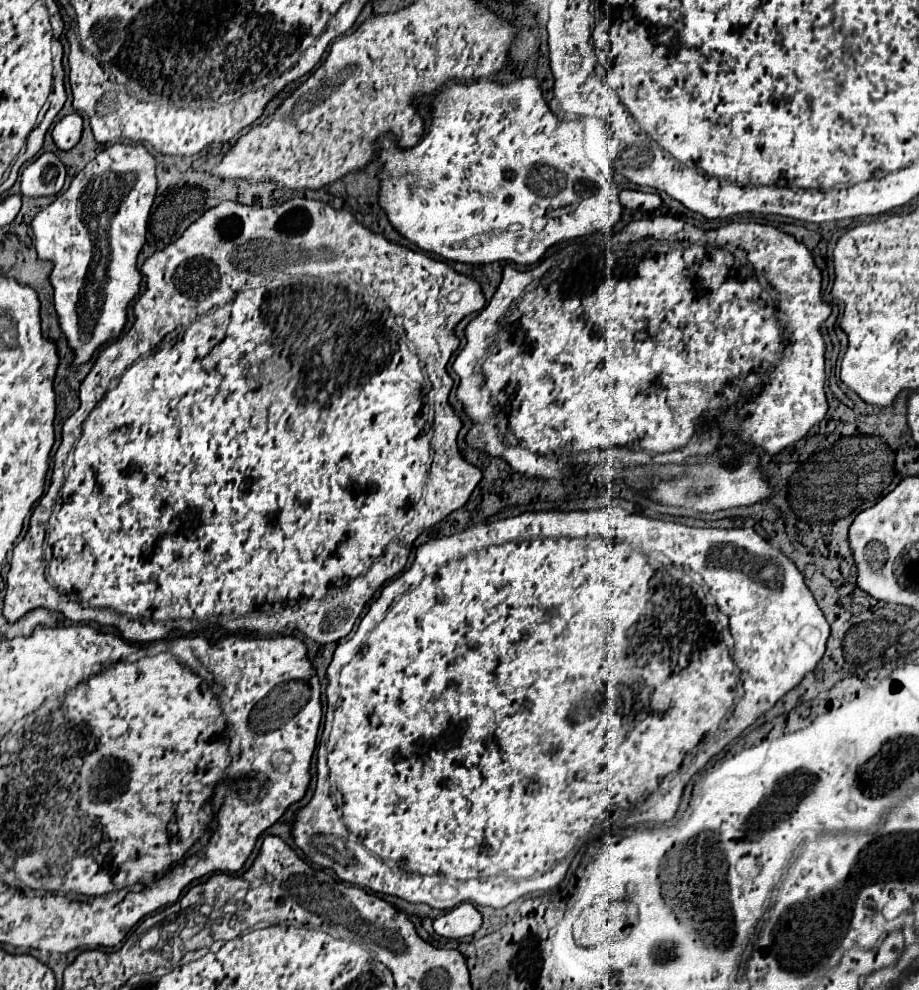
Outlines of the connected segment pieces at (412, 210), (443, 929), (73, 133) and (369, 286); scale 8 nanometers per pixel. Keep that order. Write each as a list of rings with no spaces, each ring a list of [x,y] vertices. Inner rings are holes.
[[[518,78],[518,80],[514,80],[514,82],[509,84],[500,84],[500,82],[491,79],[478,79],[472,80],[472,82],[451,80],[443,88],[430,102],[432,124],[426,130],[426,136],[422,138],[420,144],[416,144],[414,148],[410,148],[406,152],[390,150],[388,142],[380,144],[378,160],[380,160],[382,186],[380,186],[378,202],[380,202],[382,210],[386,212],[390,224],[394,226],[394,230],[398,230],[410,242],[414,242],[420,250],[434,252],[434,254],[442,256],[444,260],[472,264],[472,266],[506,260],[506,262],[514,262],[514,264],[520,264],[520,266],[532,266],[532,264],[540,262],[544,258],[546,250],[552,248],[554,244],[560,244],[560,242],[566,242],[566,240],[574,240],[574,238],[582,238],[582,236],[588,236],[592,232],[610,230],[610,228],[614,228],[618,224],[618,220],[622,216],[622,206],[618,202],[620,188],[614,182],[614,170],[612,170],[612,164],[610,164],[610,150],[608,150],[608,140],[610,138],[608,138],[606,122],[602,122],[600,118],[570,116],[562,110],[562,106],[560,106],[555,97],[555,105],[547,103],[536,78]],[[424,180],[428,184],[432,184],[432,188],[416,188],[414,196],[412,196],[412,186],[416,186],[416,184],[420,184]],[[492,236],[502,236],[502,242],[490,242]]]
[[[460,904],[434,920],[434,930],[446,938],[462,938],[474,934],[482,924],[480,912],[472,904]]]
[[[72,112],[68,116],[64,116],[52,132],[52,140],[60,150],[70,150],[72,146],[76,146],[80,142],[82,136],[82,116]]]
[[[294,196],[288,202],[272,208],[222,202],[208,210],[200,220],[196,220],[176,242],[164,250],[154,252],[142,264],[142,274],[146,276],[146,292],[134,304],[134,326],[100,352],[92,372],[80,388],[80,408],[64,422],[62,444],[54,456],[50,478],[50,488],[60,488],[60,492],[48,518],[48,526],[44,494],[32,514],[28,534],[14,548],[4,598],[6,620],[14,622],[26,612],[44,606],[62,612],[72,622],[96,620],[98,624],[114,626],[126,640],[132,642],[160,640],[176,628],[192,630],[192,622],[200,622],[202,626],[212,624],[212,636],[222,636],[240,628],[264,634],[298,630],[318,644],[336,642],[348,636],[362,616],[364,606],[374,598],[376,590],[404,570],[412,542],[426,528],[438,524],[450,512],[462,508],[472,490],[482,480],[480,468],[466,462],[458,450],[456,438],[462,428],[462,420],[448,402],[448,394],[454,382],[446,372],[446,364],[450,360],[448,356],[452,356],[460,346],[460,340],[454,334],[456,324],[468,314],[480,312],[486,304],[480,284],[464,274],[454,272],[440,260],[432,260],[420,252],[412,252],[396,242],[386,240],[382,234],[370,232],[370,228],[362,226],[350,212],[334,210],[328,202],[304,196]],[[238,292],[240,320],[236,322],[236,310],[230,304],[234,304],[234,296],[238,296]],[[180,328],[186,328],[182,336],[170,336]],[[126,620],[134,622],[132,632],[128,634]]]

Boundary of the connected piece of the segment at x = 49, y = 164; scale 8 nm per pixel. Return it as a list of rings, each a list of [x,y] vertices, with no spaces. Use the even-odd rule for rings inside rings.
[[[52,152],[40,154],[22,172],[22,194],[30,198],[56,196],[64,186],[66,168]]]

